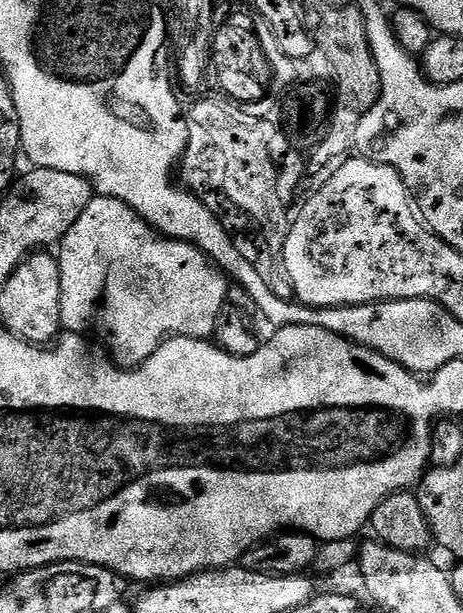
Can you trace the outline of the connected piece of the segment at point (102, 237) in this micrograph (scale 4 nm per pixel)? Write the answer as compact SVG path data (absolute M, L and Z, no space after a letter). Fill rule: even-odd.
M93 195L90 206L82 210L78 222L70 226L60 241L58 259L62 278L61 325L72 334L88 334L93 328L100 335L99 343L105 349L112 348L111 359L122 368L139 368L173 336L189 336L195 340L215 337L218 314L222 314L228 303L229 277L208 259L203 250L185 240L161 236L118 198Z

